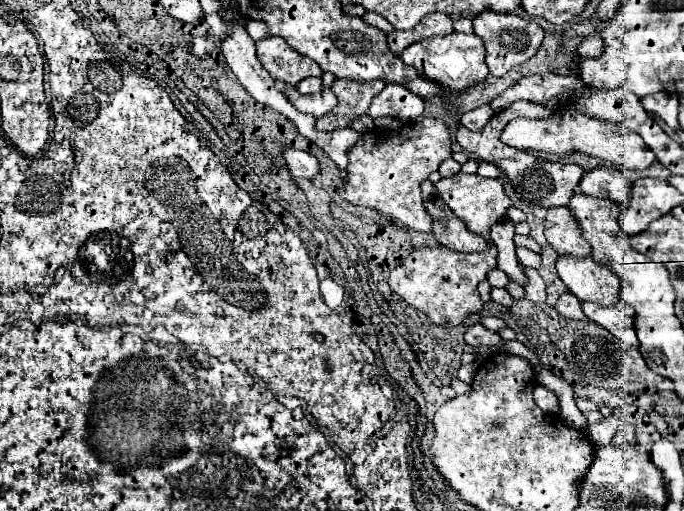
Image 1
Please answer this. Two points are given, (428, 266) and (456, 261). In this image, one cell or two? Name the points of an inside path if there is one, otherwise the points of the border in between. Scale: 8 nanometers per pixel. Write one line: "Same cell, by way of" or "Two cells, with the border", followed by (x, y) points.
Same cell, by way of (442, 265)

